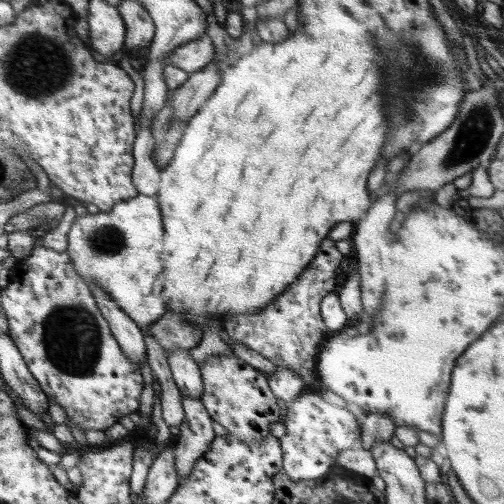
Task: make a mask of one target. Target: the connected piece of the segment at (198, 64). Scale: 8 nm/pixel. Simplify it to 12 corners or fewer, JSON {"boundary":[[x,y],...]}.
{"boundary":[[206,34],[165,58],[186,72],[202,71],[215,58]]}

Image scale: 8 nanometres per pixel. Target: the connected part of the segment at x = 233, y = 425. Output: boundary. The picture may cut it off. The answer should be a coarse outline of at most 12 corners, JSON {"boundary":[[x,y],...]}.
{"boundary":[[234,354],[203,362],[212,421],[256,445],[280,422],[270,380]]}

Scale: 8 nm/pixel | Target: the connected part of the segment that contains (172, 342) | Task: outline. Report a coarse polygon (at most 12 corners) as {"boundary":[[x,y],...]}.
{"boundary":[[168,312],[150,326],[163,349],[191,349],[203,331]]}

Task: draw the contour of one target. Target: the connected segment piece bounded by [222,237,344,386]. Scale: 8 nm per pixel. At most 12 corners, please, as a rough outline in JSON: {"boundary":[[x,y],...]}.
{"boundary":[[330,237],[267,307],[222,319],[230,337],[316,382],[322,302],[344,256]]}

